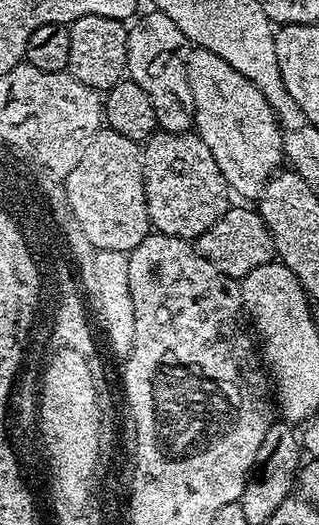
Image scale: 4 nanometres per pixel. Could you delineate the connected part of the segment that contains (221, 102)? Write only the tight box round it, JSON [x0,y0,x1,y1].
[188,49,284,200]

